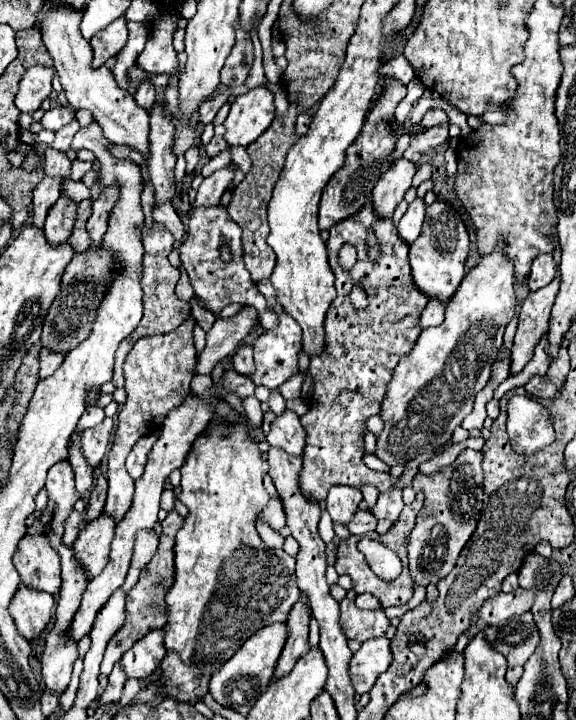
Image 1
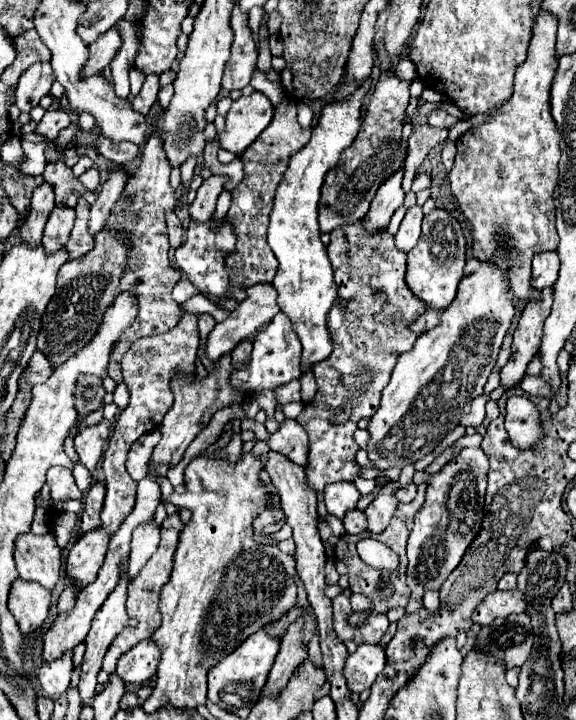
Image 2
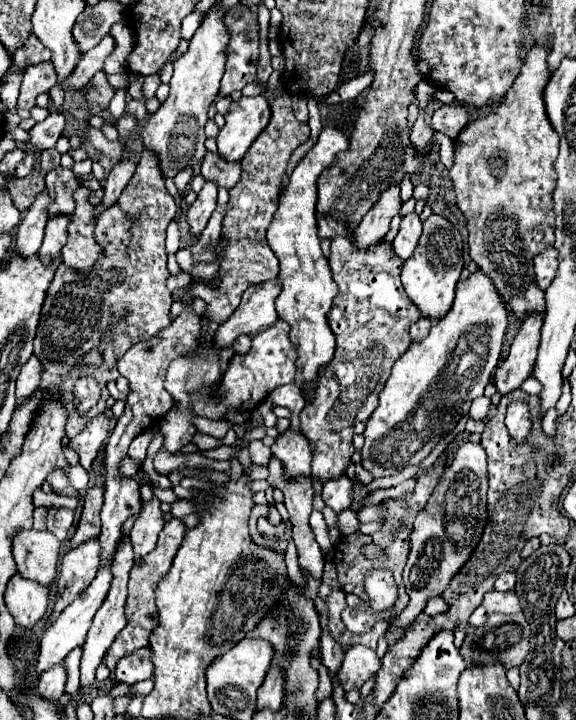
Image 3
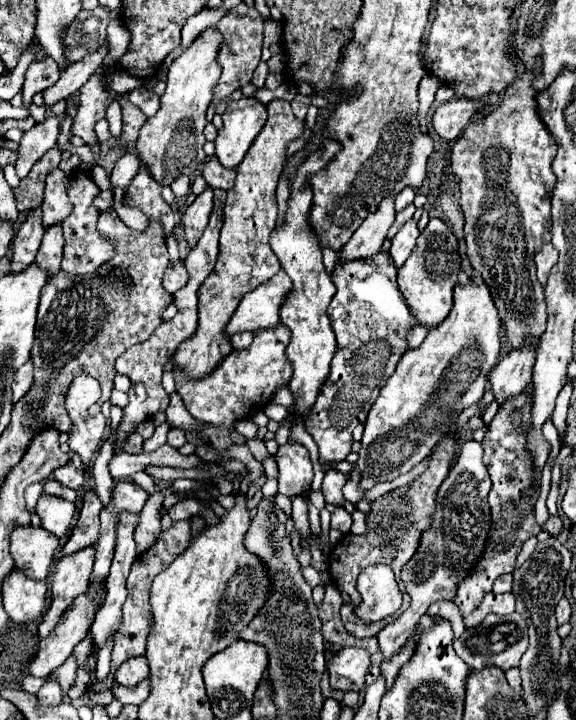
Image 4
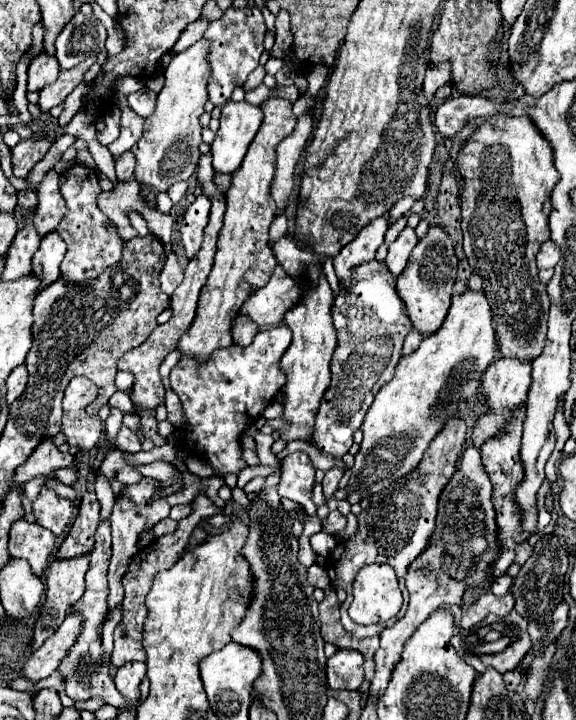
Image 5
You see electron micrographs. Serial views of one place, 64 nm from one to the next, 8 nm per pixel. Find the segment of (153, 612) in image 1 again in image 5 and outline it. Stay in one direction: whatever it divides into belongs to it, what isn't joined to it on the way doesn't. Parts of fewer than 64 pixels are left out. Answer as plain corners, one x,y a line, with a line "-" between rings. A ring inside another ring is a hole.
196,496
194,502
192,502
192,514
186,516
184,520
180,520
178,524
178,530
174,534
166,534
166,536
160,536
158,540
154,540
152,544
148,546
142,546
134,556
132,556
132,562
122,578
122,584
124,584
124,600
122,600
122,608
124,608
124,614
122,614
122,622
116,626
114,630
114,652
112,652
112,664
114,666
122,666
126,662
144,662
146,660
146,652
144,652
144,646
142,646
142,626
144,626
144,620
146,620
146,606
144,606
144,600
146,600
146,594
150,592
150,586
152,586
152,580
158,572
162,570
168,570
174,566
174,562
178,560
178,554
188,546
188,538
192,534
192,530
198,526
198,522
202,522
204,518
208,516
214,516
214,514
220,514
222,508
216,506
208,496

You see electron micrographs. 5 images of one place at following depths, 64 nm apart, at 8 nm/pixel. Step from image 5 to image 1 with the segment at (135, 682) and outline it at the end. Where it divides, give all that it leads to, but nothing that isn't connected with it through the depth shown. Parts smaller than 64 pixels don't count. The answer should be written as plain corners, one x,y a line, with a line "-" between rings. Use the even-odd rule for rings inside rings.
154,630
142,640
138,640
122,658
120,666
124,668
128,678
142,680
150,676
164,658
164,630

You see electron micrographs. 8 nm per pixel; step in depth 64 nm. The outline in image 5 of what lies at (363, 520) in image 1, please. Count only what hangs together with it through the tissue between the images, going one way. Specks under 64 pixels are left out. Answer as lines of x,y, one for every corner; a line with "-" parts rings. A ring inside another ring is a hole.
332,510
332,512
326,516
326,520
322,522
322,530
326,530
326,532
332,534
332,536
336,536
340,530
344,530
344,526
346,526
346,518
344,518
338,510

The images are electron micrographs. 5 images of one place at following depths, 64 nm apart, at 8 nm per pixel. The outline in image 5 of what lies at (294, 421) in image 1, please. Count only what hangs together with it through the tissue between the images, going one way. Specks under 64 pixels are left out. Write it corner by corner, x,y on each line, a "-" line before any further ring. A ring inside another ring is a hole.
294,452
282,460
282,478
278,492
282,498
298,502
310,516
316,514
316,504
312,502
314,488
314,466
304,452

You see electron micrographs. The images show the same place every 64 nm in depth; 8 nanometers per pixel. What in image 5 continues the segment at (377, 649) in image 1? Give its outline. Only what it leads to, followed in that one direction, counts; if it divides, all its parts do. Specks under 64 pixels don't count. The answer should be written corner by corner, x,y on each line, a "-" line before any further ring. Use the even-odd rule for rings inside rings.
336,650
326,662
328,686
332,690
358,690
364,680
364,658
356,650

